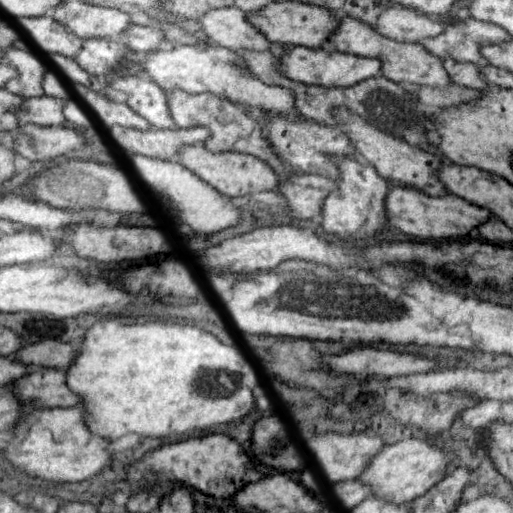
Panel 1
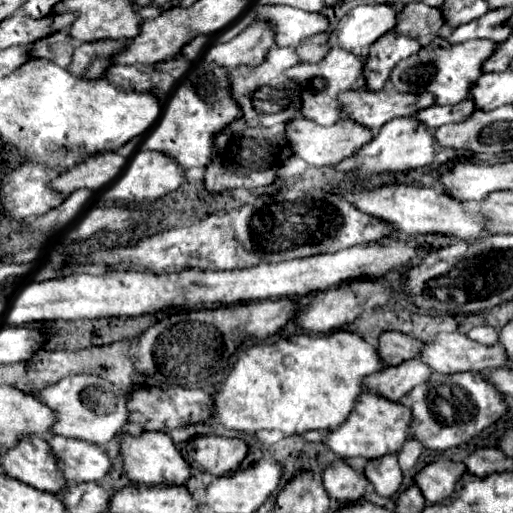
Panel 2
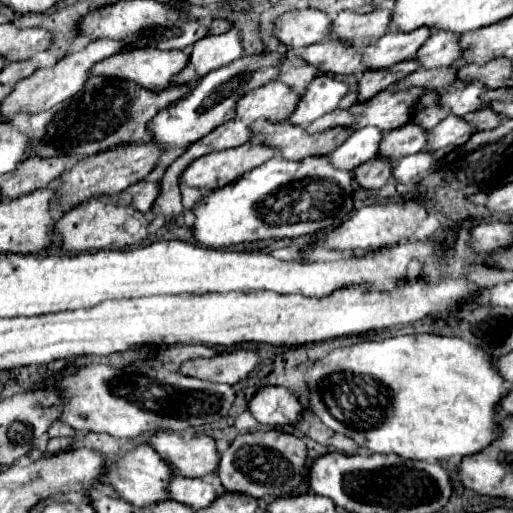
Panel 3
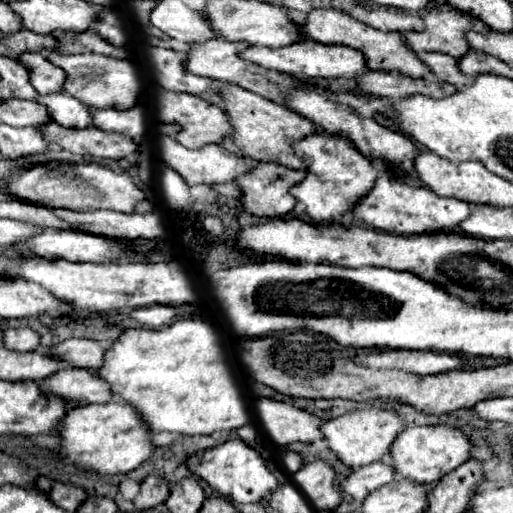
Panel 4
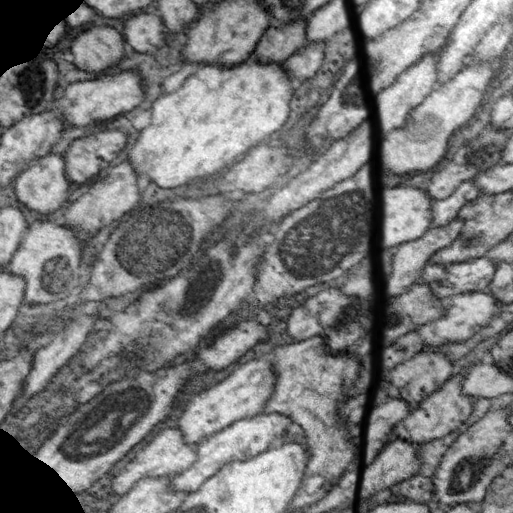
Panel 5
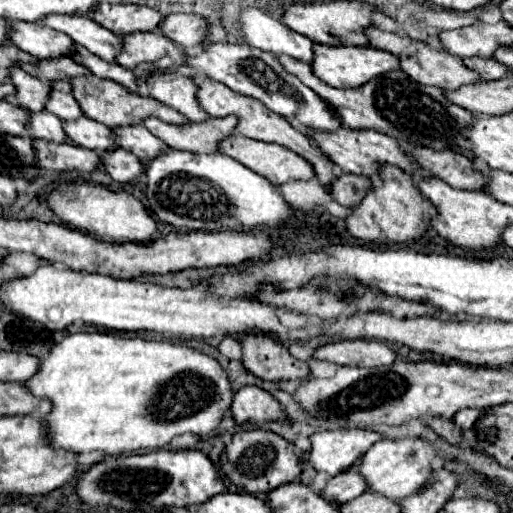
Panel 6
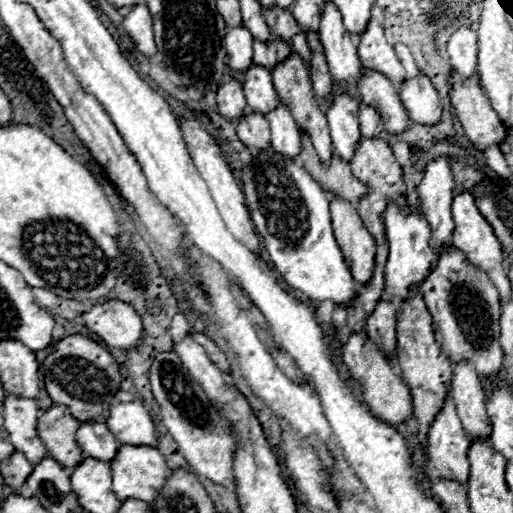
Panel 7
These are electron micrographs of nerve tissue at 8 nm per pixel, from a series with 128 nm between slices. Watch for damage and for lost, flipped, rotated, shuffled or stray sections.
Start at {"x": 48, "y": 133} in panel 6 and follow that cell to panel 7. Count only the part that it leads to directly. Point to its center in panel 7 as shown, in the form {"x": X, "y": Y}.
{"x": 237, "y": 41}

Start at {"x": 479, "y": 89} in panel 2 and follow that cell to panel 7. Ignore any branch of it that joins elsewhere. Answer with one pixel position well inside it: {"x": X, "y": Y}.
{"x": 260, "y": 95}

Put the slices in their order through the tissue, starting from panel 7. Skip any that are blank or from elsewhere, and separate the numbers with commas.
7, 3, 6, 1, 4, 5, 2

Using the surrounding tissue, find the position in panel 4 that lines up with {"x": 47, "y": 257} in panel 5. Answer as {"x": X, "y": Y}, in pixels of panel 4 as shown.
{"x": 377, "y": 430}

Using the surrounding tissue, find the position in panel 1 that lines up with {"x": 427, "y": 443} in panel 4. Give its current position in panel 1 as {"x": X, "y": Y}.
{"x": 435, "y": 446}

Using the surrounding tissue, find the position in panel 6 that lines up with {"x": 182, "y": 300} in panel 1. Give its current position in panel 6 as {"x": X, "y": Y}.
{"x": 165, "y": 313}

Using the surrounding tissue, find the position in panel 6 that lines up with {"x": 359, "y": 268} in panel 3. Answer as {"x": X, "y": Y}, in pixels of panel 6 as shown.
{"x": 153, "y": 268}

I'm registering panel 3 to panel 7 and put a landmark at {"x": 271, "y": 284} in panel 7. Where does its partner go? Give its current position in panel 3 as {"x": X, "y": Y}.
{"x": 225, "y": 263}

